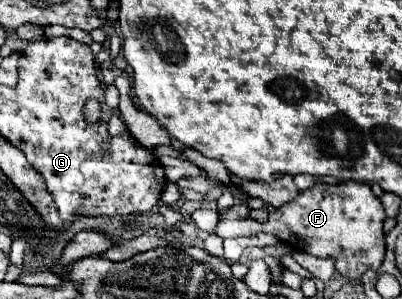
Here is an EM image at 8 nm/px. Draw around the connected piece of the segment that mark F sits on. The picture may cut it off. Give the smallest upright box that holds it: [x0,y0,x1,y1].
[214,182,386,278]

